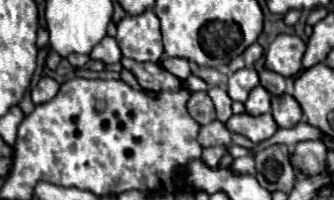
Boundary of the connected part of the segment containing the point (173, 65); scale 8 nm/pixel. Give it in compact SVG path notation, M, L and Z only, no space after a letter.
M163 56L161 62L159 62L161 68L169 70L171 74L179 76L181 80L185 80L187 76L191 76L191 70L189 70L189 62L185 58L171 58L171 56Z

